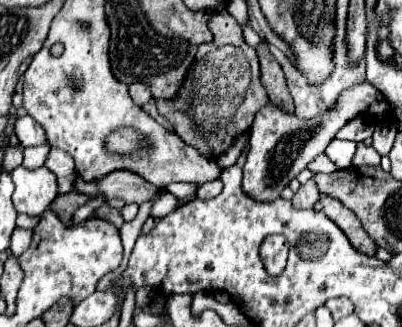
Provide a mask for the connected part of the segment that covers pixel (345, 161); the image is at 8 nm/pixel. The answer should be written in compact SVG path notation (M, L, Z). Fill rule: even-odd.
M332 139L332 143L326 147L326 155L336 163L336 167L342 165L350 165L352 159L352 151L350 151L350 141L342 141L342 139Z

